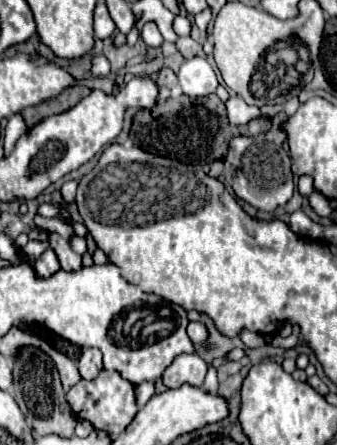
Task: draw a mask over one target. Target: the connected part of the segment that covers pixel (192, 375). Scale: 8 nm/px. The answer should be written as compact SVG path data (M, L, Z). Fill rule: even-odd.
M191 353L191 355L179 355L167 369L165 373L161 375L161 381L165 387L169 389L175 389L175 387L181 387L183 383L189 383L189 385L203 385L203 379L205 379L205 373L207 373L207 363L197 355L197 353Z

